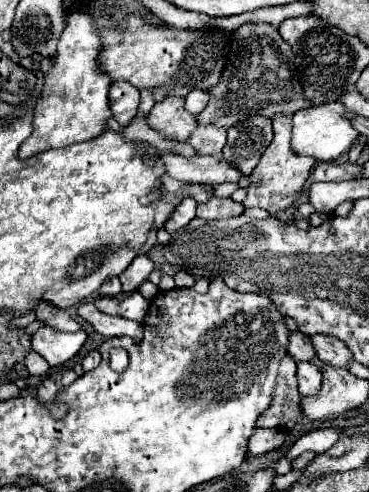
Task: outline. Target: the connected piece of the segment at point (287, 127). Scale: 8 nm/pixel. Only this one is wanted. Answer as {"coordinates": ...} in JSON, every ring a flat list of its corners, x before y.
{"coordinates":[[277,115,273,119,273,131,275,137,271,141,271,145,265,149,261,161,257,164,251,173,251,185,247,187,247,195,243,199,245,207,261,207,265,211,269,211,269,215,277,215,279,211,285,211,287,207,293,207,297,203,297,199,301,197,303,185,309,179,309,173,315,165,315,159,311,157,299,157,299,155,291,155,289,149,289,141,291,141,291,115,289,117,281,117]]}

